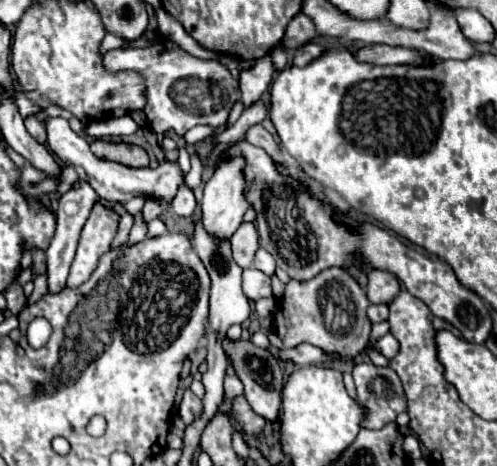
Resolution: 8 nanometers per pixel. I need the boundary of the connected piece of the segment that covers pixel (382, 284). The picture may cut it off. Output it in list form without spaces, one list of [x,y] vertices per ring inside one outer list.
[[[372,270],[368,274],[368,286],[366,286],[366,296],[372,304],[390,304],[400,292],[400,282],[394,274],[384,272],[384,270]]]

